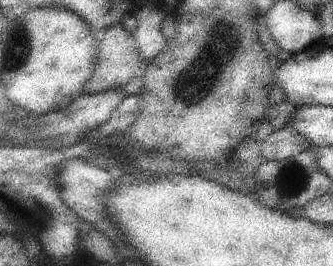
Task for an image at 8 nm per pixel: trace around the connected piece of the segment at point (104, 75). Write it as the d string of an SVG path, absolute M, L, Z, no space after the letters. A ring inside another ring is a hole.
M118 22L100 37L98 64L85 92L98 94L122 88L142 73L142 54L133 34Z

